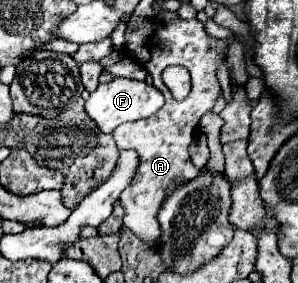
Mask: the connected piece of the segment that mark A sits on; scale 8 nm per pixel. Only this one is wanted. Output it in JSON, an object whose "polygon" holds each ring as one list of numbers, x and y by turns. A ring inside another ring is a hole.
{"polygon":[[154,18,154,20,144,20,134,28,126,30,126,44,124,44,126,54,134,56,148,70,148,74,154,80,154,86,166,98,166,104,158,112,136,122,120,124,112,134,118,148,132,148,140,156,140,166,136,170,136,176,128,184,128,188,120,194,120,202,126,210,124,226,152,248,160,244,160,224,156,218,160,204,164,204,164,200,176,188,180,188,180,184,186,184,188,180,194,180,198,176,198,168,190,162,188,146,194,140,200,118,214,108,214,102,222,92,216,72,218,72,218,64,226,60,228,46,230,40,210,38,196,18,192,20,174,18,170,22,162,22],[172,64,184,66,192,76,192,90,188,98,182,102,174,100,170,90,162,82,162,70]]}

